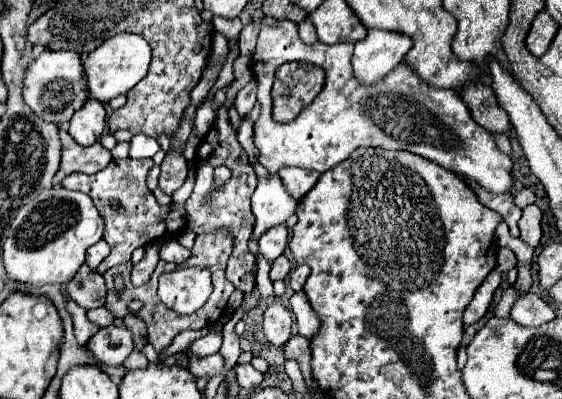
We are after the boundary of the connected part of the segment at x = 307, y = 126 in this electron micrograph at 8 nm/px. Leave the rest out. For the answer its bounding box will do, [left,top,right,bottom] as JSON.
[252,18,512,194]

